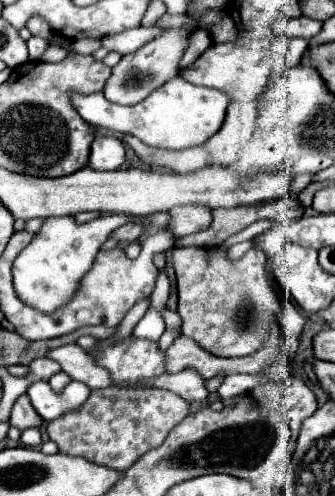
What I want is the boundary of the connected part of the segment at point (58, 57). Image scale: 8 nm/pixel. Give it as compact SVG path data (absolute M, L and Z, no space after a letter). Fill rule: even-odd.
M50 45L44 54L42 54L42 62L56 63L63 60L67 56L67 51L59 45Z

